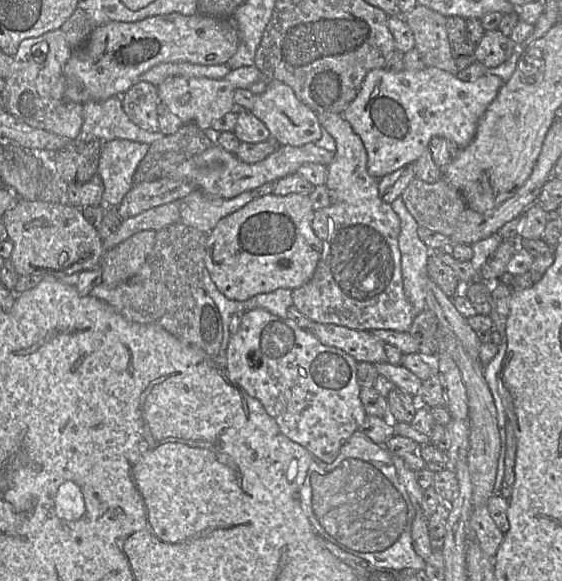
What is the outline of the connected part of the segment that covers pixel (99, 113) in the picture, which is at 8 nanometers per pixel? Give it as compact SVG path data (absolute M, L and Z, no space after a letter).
M121 96L86 102L81 135L101 142L124 139L148 145L165 137L161 132L148 132L132 123L123 110Z

